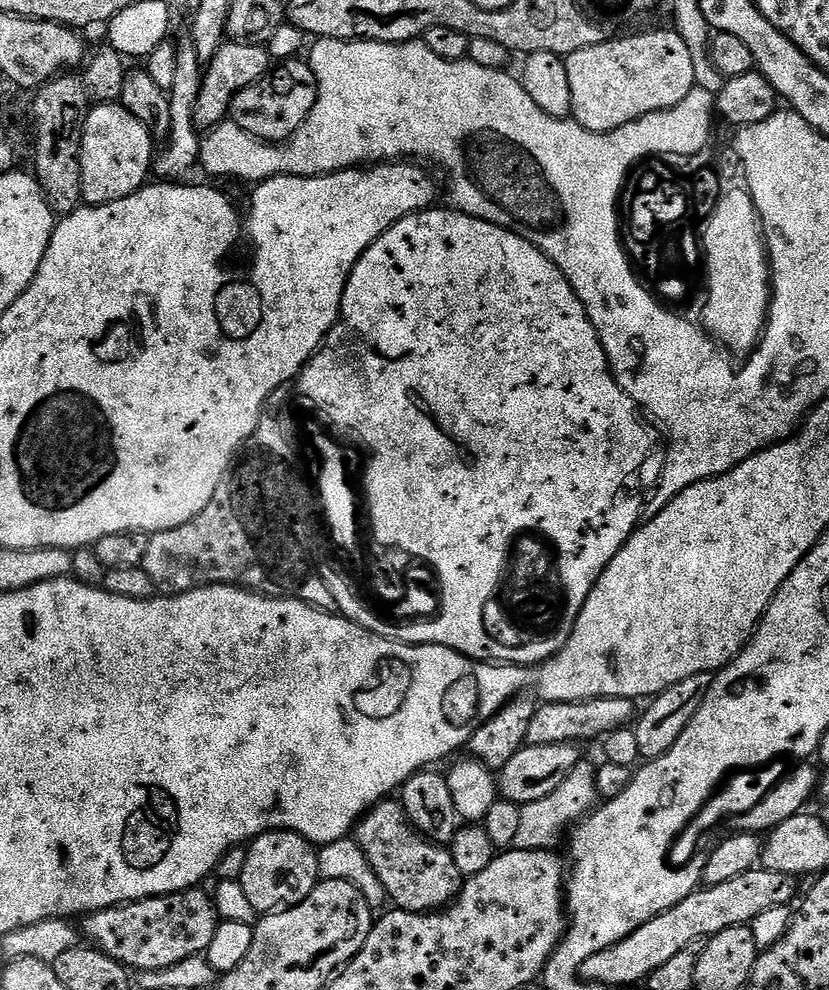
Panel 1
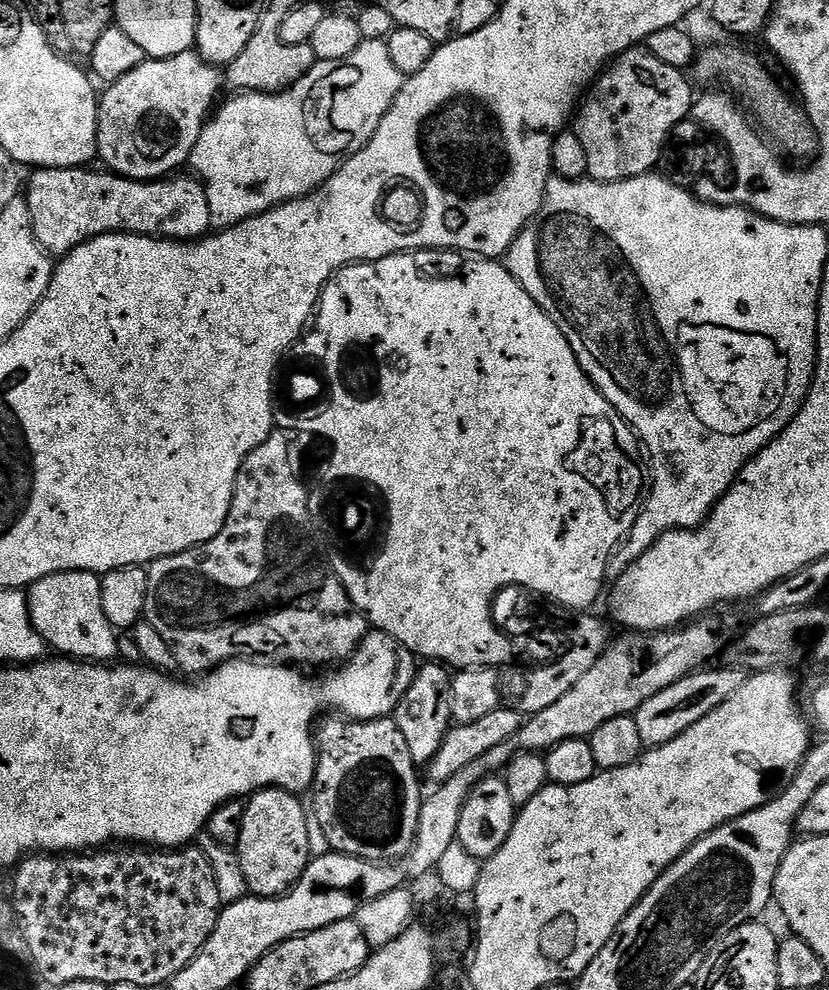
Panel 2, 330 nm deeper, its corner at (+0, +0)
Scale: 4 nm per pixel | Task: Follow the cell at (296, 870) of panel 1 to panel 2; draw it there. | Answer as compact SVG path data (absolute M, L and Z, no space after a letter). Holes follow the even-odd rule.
M264 788L247 797L238 855L246 886L254 896L283 896L306 870L311 857L301 797L281 788Z

